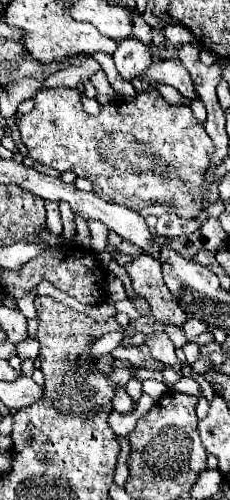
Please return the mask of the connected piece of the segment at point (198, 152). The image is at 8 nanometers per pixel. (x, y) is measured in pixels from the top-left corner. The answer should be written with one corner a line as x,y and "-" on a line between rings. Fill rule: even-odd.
69,87
37,91
33,111
17,119
29,157
57,171
73,171
77,177
89,179
93,185
91,191
105,201
113,201
135,211
145,205
165,205
183,219
195,219
203,209
201,185
213,153
213,141
203,123
193,117
193,111
187,105
169,105
155,87
149,87
147,91
137,93
133,101
101,105
99,115
89,115
75,93
79,93
79,89

